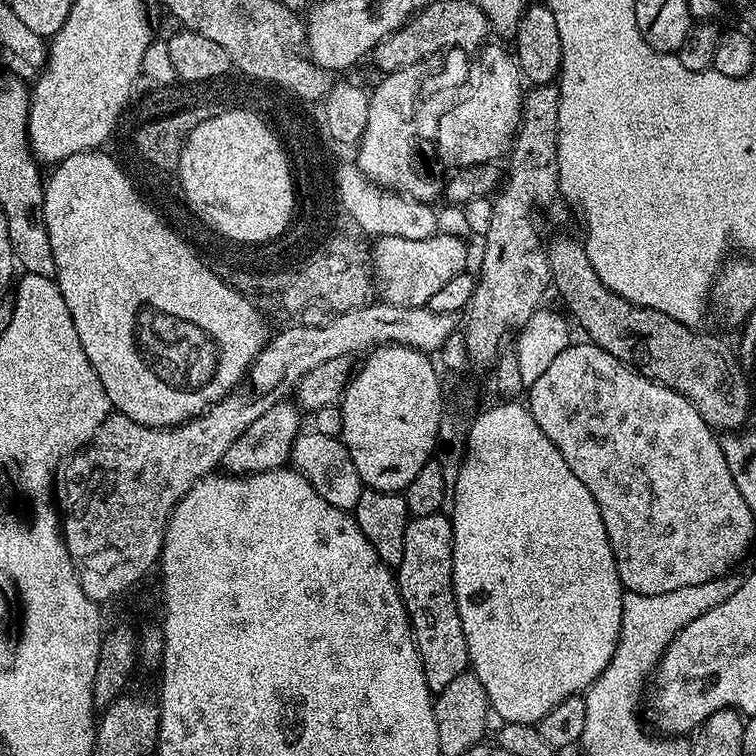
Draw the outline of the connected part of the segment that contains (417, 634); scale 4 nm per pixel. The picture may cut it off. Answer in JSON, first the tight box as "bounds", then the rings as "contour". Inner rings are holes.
{"bounds":[394,511,470,694],"contour":[[[438,511],[409,519],[406,550],[402,550],[402,562],[394,575],[412,623],[412,636],[422,658],[426,686],[434,694],[446,690],[458,674],[469,671],[470,665],[466,634],[462,634],[462,618],[458,618],[452,585],[452,522],[445,513]]]}

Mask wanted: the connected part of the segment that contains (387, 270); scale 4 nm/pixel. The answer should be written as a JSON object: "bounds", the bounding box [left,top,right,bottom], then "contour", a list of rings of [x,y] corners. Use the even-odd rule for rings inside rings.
{"bounds":[370,235,469,307],"contour":[[[435,235],[421,241],[382,237],[370,248],[370,267],[374,292],[383,303],[394,306],[425,307],[437,290],[442,290],[450,278],[462,274],[469,267],[468,248],[458,236]]]}

